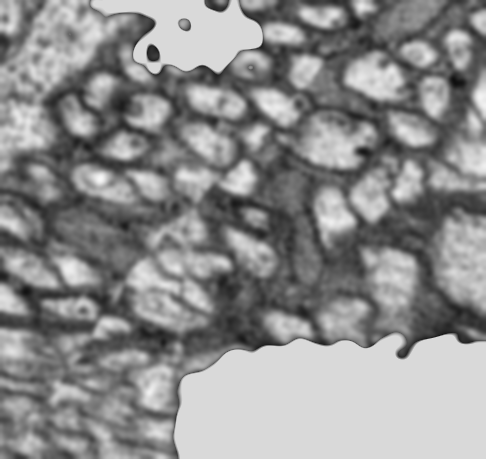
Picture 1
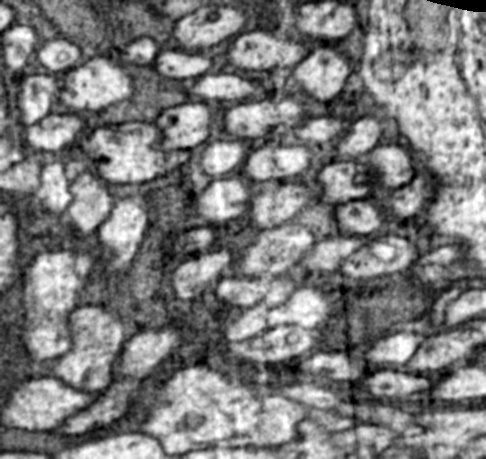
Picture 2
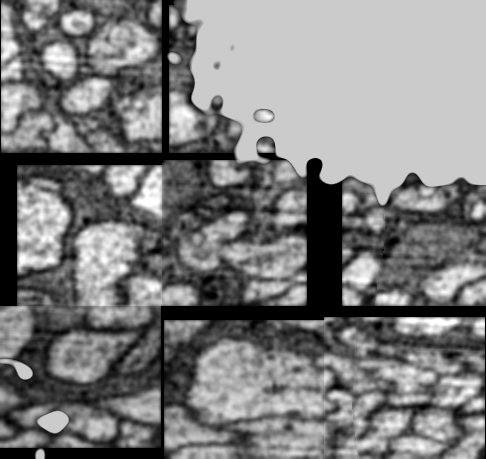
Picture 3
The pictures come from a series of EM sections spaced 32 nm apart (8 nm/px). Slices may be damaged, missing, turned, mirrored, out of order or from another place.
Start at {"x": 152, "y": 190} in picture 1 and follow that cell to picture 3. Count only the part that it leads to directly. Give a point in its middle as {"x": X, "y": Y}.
{"x": 375, "y": 220}

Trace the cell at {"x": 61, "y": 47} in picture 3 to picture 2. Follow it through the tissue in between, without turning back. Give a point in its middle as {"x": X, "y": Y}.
{"x": 37, "y": 92}

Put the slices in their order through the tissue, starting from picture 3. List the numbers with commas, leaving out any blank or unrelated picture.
3, 1, 2

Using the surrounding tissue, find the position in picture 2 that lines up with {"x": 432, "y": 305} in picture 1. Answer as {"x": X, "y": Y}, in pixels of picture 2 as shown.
{"x": 16, "y": 304}

